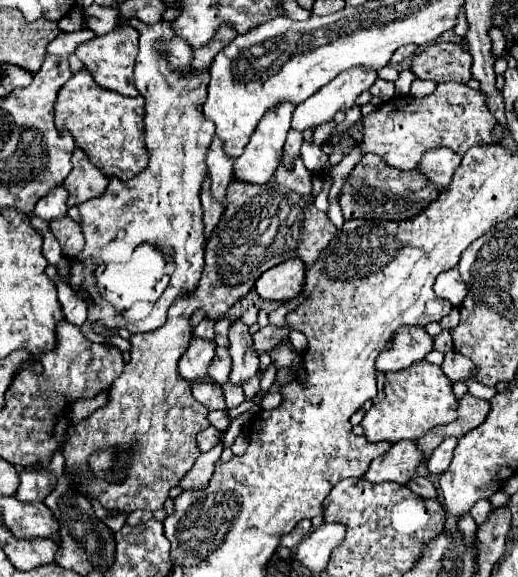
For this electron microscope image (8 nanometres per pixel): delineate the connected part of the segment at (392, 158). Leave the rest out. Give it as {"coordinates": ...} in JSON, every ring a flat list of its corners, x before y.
{"coordinates":[[440,83,436,87,436,91,428,97,416,99,410,95,402,95,402,97,394,97,390,103,378,105,372,113,362,117,362,141,354,139,354,147,352,149,360,149,362,153,376,153,380,155,390,167,396,169,416,169,416,165,422,159,422,153,430,147,450,147,454,149,458,155,464,155,470,147,478,145,478,143,492,143,492,129,494,129,496,119,492,117,492,113,488,113,488,105,484,105,484,95,480,93,480,89,470,89,468,85,460,85,460,83]]}

